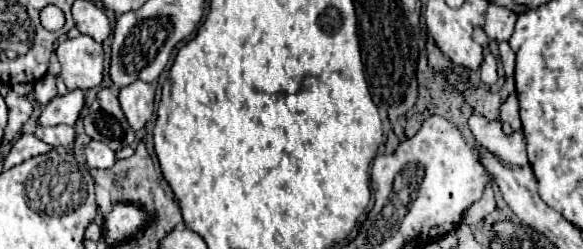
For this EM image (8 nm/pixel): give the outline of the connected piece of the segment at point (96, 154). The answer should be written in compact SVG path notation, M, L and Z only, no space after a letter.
M91 140L85 146L85 158L89 168L111 168L115 164L115 152L103 142Z

